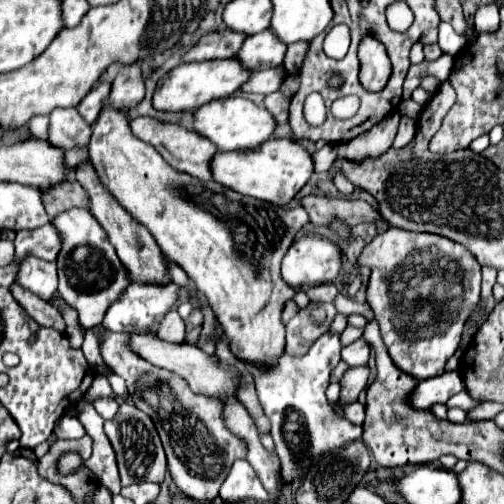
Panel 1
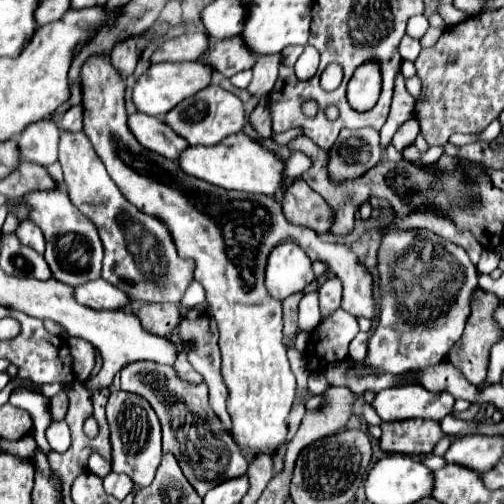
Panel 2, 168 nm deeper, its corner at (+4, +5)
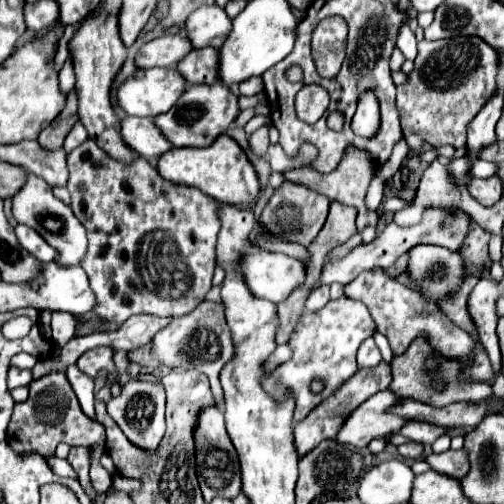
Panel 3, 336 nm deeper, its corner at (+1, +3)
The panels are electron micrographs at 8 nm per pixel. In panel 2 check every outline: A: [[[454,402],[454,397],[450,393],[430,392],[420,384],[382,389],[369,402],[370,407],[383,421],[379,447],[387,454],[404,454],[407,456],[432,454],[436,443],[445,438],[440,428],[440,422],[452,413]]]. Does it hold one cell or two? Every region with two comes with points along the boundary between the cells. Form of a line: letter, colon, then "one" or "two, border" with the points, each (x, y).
A: two, border (383, 422), (416, 417), (439, 422)

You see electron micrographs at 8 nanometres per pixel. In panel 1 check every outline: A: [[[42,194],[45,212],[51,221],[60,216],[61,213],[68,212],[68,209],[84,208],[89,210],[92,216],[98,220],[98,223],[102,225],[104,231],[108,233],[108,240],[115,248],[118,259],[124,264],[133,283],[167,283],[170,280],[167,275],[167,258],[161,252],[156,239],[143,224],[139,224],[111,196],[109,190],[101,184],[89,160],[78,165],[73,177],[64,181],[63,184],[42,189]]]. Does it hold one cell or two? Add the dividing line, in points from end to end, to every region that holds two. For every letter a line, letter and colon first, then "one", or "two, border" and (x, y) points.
A: two, border (72, 177), (87, 191), (89, 209)

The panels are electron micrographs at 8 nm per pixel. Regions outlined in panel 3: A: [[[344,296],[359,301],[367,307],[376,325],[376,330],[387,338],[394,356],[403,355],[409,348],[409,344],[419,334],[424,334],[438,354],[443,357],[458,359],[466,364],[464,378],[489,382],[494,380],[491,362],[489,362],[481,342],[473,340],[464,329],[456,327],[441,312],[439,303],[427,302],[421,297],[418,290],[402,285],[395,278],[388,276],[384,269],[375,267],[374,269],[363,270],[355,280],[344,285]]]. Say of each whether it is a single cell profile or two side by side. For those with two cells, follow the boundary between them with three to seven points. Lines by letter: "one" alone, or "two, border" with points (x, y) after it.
A: one

